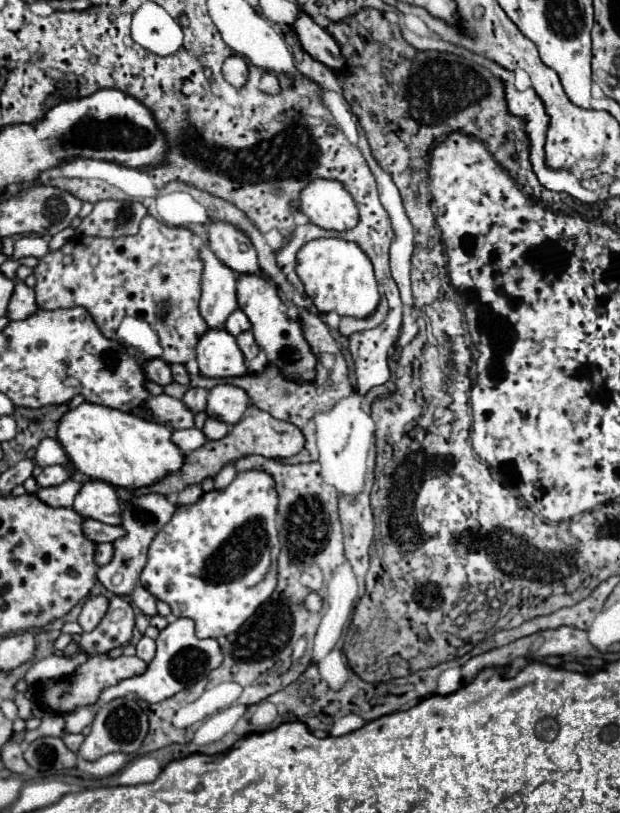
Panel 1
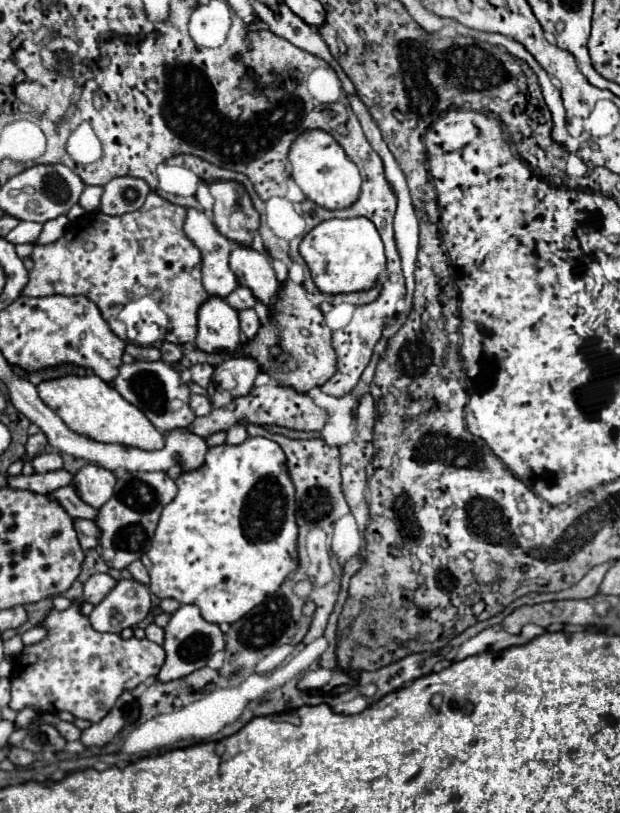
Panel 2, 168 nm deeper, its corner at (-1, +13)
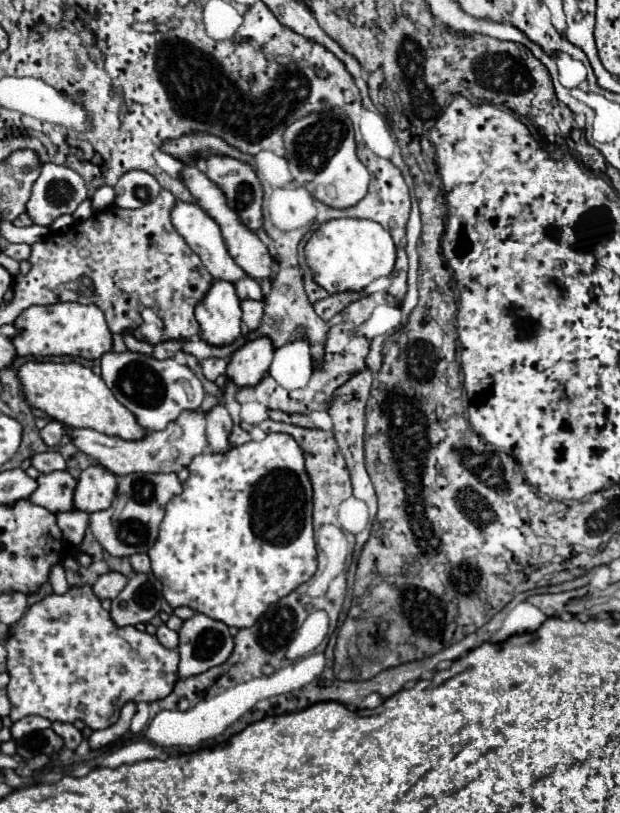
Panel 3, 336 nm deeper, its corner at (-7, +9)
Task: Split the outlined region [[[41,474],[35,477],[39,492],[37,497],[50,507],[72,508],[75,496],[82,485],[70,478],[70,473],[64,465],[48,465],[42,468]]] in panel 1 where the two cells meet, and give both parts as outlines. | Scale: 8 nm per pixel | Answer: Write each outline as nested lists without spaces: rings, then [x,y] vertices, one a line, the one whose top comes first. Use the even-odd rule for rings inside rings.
[[[48,465],[42,468],[41,474],[35,477],[39,488],[53,487],[55,485],[61,485],[70,479],[70,473],[64,465]]]
[[[70,478],[65,483],[61,483],[61,485],[39,488],[39,492],[36,495],[50,507],[72,508],[75,496],[79,493],[81,487],[81,483]]]

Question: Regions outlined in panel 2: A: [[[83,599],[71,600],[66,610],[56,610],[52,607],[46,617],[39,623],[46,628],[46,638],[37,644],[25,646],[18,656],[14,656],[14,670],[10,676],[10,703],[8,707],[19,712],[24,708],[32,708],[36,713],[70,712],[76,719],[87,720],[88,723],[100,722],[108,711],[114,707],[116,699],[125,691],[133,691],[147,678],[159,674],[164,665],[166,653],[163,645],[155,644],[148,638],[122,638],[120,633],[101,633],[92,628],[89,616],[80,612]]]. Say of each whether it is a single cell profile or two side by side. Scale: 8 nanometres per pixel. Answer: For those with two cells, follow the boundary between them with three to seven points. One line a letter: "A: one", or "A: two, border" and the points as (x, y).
A: one

